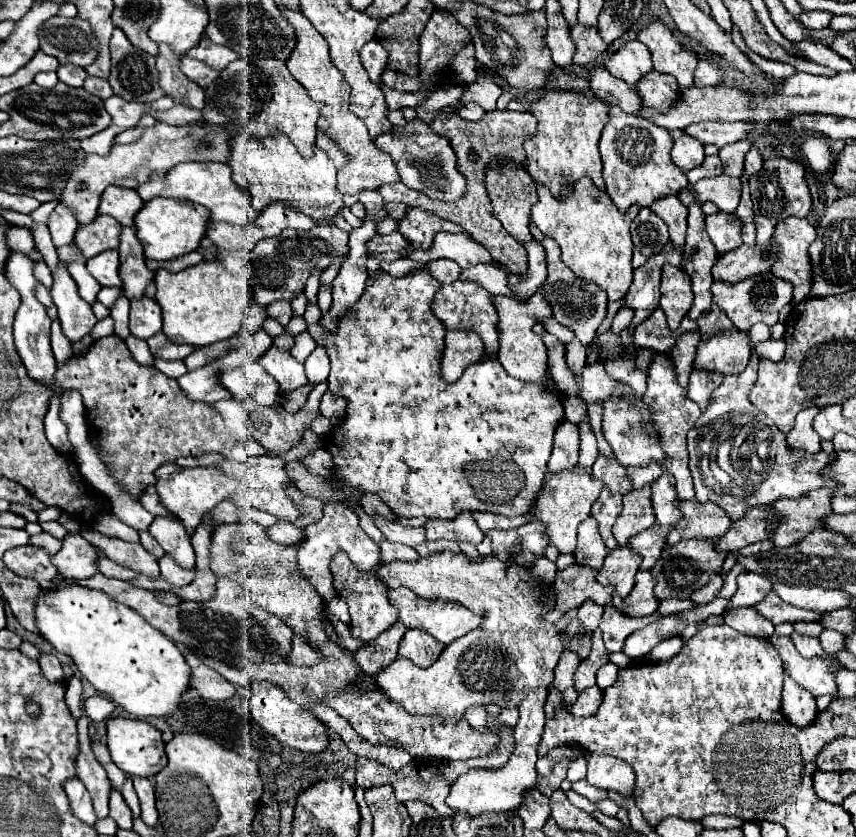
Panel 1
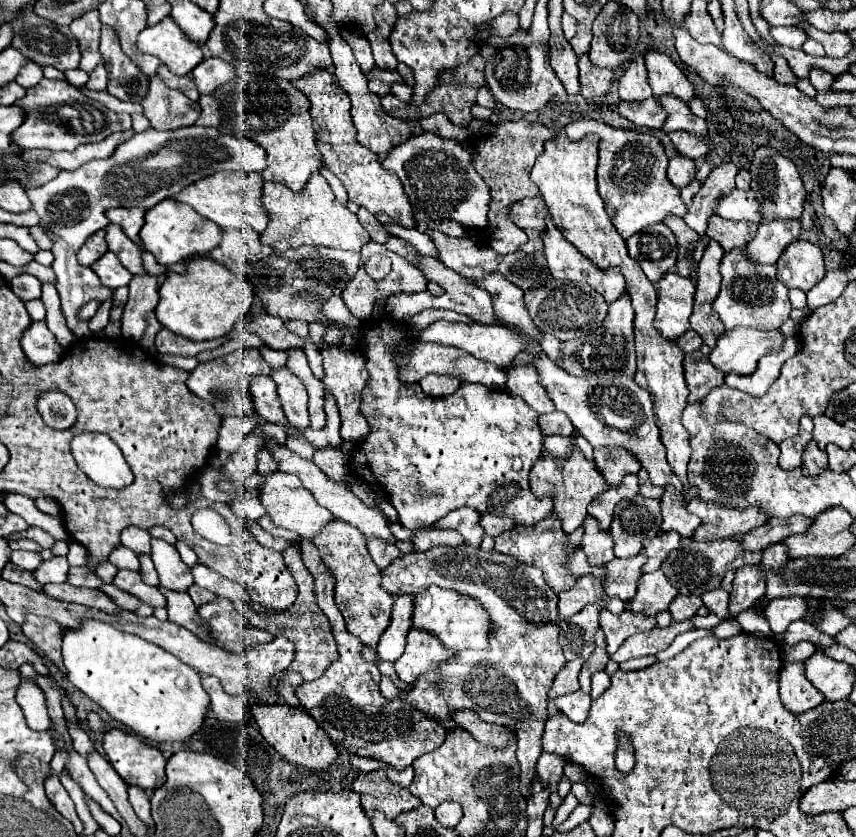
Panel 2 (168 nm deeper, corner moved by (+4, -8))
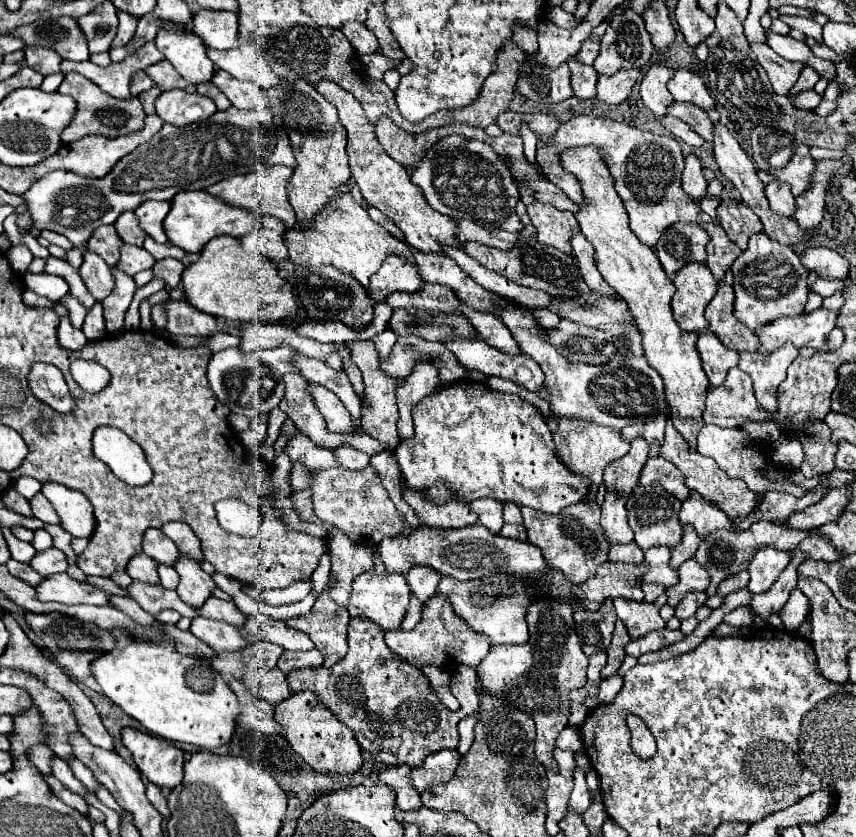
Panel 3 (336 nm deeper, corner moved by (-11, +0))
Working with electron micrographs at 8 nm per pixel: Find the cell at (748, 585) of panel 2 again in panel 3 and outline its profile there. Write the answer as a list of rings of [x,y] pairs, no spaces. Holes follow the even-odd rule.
[[[763,548],[757,552],[749,564],[749,590],[753,594],[763,594],[771,588],[771,584],[779,578],[783,568],[789,564],[791,552],[779,552],[775,548]]]

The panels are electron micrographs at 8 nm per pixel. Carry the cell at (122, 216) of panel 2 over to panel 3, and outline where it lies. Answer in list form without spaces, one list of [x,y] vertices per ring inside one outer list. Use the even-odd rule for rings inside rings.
[[[149,200],[149,202],[143,202],[143,204],[135,210],[141,228],[143,228],[155,242],[161,242],[161,244],[167,242],[167,236],[165,236],[165,232],[163,232],[163,220],[165,220],[169,208],[171,208],[169,202],[153,202],[153,200]]]

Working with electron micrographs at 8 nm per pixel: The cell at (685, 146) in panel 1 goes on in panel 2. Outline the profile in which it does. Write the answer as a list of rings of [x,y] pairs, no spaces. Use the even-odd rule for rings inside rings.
[[[674,156],[670,158],[668,164],[668,180],[676,186],[676,188],[684,188],[694,180],[696,174],[696,166],[690,158],[684,156]]]

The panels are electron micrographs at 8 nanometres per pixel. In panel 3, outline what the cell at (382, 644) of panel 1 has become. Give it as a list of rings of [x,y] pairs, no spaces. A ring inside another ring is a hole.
[[[427,566],[411,568],[405,578],[407,578],[407,584],[411,588],[411,596],[415,596],[421,602],[421,606],[427,602],[427,598],[435,596],[439,580],[441,580],[439,572],[431,570]]]

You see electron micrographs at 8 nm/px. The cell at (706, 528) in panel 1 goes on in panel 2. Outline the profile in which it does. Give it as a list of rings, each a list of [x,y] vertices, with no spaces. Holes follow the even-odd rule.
[[[696,498],[688,502],[686,508],[688,512],[696,514],[702,520],[702,526],[694,532],[692,540],[738,538],[770,520],[770,516],[762,512],[762,508],[758,506],[738,510],[738,508],[728,508],[724,504],[706,502],[706,500]]]

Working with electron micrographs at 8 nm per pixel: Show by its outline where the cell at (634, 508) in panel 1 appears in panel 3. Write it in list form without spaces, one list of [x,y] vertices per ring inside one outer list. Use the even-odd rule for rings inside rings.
[[[637,486],[631,496],[627,498],[627,516],[629,516],[629,526],[635,532],[635,542],[639,544],[641,550],[649,550],[653,546],[677,546],[683,530],[679,524],[679,508],[681,508],[681,500],[679,498],[671,498],[669,492],[655,488],[655,486]]]

